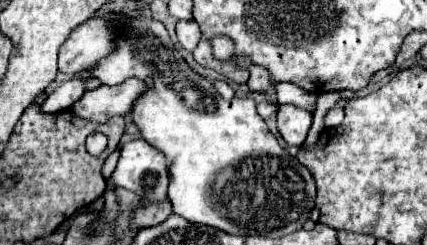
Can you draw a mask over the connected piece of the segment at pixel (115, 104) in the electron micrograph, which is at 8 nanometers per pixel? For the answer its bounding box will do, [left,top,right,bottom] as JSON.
[73,78,145,122]

